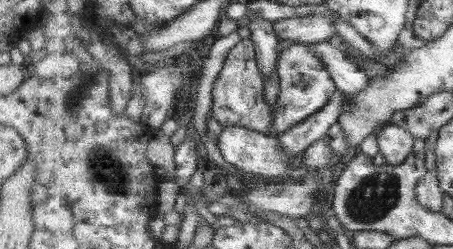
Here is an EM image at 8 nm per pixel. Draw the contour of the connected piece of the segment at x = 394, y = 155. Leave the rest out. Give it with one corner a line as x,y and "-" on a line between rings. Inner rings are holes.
385,124
375,131
381,154
385,157
386,164
402,164
413,151
416,144
414,136
405,128
398,125

